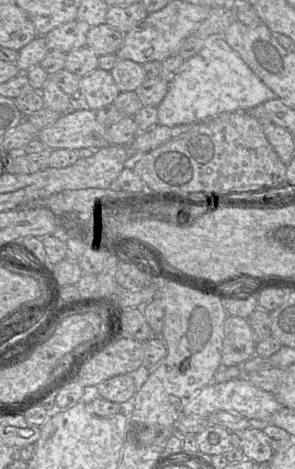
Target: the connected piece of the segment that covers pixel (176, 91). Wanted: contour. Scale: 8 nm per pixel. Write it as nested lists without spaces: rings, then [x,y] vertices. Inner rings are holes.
[[[223,37],[207,38],[204,47],[186,60],[179,73],[169,82],[168,91],[157,106],[158,125],[173,127],[186,124],[200,124],[222,113],[248,111],[266,101],[278,98],[263,81],[250,69],[239,54]]]

